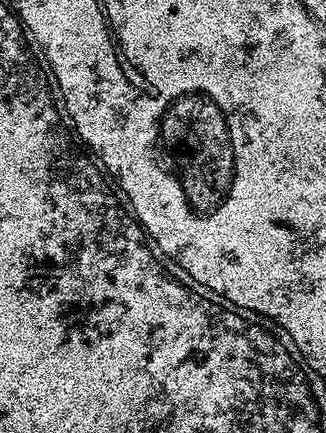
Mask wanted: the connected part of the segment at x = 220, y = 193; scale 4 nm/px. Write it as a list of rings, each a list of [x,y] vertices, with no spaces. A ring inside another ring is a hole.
[[[181,89],[177,97],[169,97],[165,101],[165,109],[157,113],[157,121],[153,121],[153,141],[149,141],[149,161],[181,189],[181,201],[185,201],[185,209],[189,209],[189,217],[197,217],[197,221],[209,221],[213,213],[221,213],[225,205],[229,205],[229,197],[237,193],[237,129],[229,125],[229,113],[225,113],[225,105],[209,93],[209,89]]]

